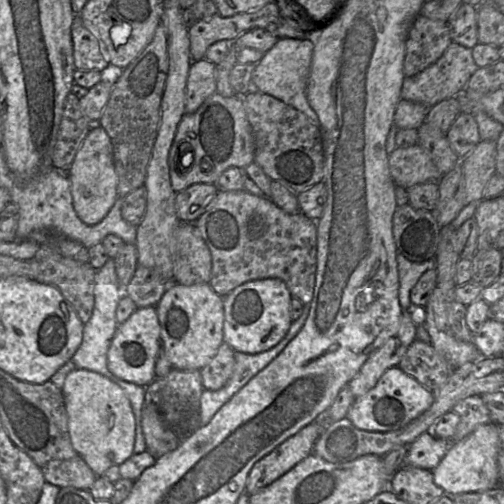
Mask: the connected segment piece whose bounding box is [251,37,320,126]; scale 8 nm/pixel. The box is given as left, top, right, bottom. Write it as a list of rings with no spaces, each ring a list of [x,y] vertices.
[[[313,37],[306,39],[279,38],[276,44],[264,53],[261,60],[255,64],[251,82],[258,92],[271,95],[291,105],[303,112],[314,125],[319,126],[319,117],[310,106],[306,95],[314,46]]]

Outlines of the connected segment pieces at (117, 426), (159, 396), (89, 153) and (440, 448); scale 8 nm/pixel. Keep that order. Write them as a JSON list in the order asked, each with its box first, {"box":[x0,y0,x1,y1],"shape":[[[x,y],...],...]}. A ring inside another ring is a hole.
[{"box":[62,368,135,477],"shape":[[[76,368],[66,376],[62,393],[71,444],[97,477],[134,454],[135,416],[119,385],[99,373]]]},{"box":[144,368,203,426],"shape":[[[172,368],[166,376],[155,378],[145,387],[144,403],[151,409],[155,409],[168,426],[182,424],[188,417],[198,416],[203,390],[200,370],[179,370]]]},{"box":[68,124,118,225],"shape":[[[99,124],[92,126],[82,142],[68,169],[68,177],[71,182],[73,207],[79,219],[88,225],[99,223],[118,198],[111,140]]]},{"box":[405,430,450,471],"shape":[[[431,430],[421,434],[408,447],[405,465],[432,471],[450,447],[450,440],[438,438]]]}]

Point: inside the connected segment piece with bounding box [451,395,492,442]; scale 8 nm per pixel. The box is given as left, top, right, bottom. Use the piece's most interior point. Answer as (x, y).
(472, 411)

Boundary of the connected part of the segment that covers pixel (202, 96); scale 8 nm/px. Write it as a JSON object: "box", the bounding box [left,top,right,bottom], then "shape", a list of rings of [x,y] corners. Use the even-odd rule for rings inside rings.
{"box":[185,58,216,114],"shape":[[[206,58],[191,63],[185,96],[185,114],[193,114],[207,98],[216,93],[216,65]]]}

